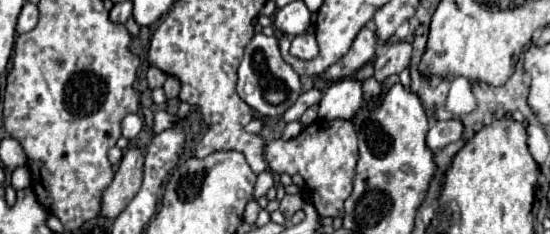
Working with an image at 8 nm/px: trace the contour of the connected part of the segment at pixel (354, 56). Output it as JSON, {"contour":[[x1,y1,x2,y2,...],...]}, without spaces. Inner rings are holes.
{"contour":[[367,26,361,28,361,32,357,34,357,38,353,40,349,52,337,60,335,64,331,64,327,70,325,70,325,78,331,80,331,82,337,82,337,80,343,80,343,78,349,78,353,76,361,66,365,66,373,54,375,54,375,48,377,48,377,38,375,38,375,32,369,30]]}

